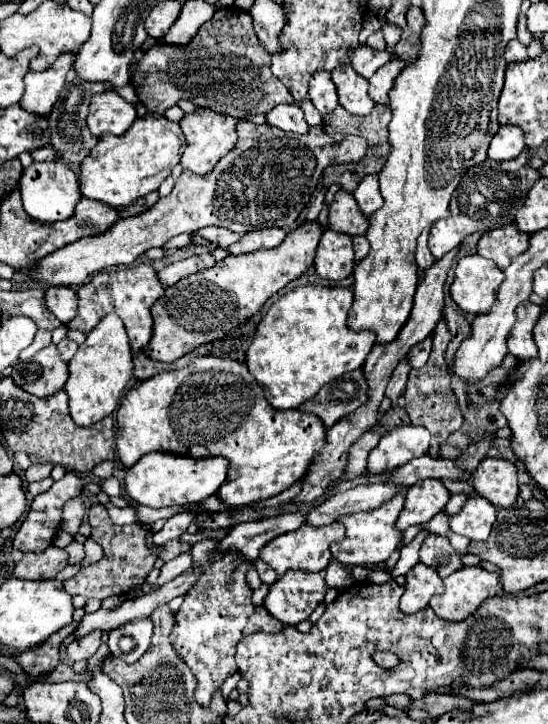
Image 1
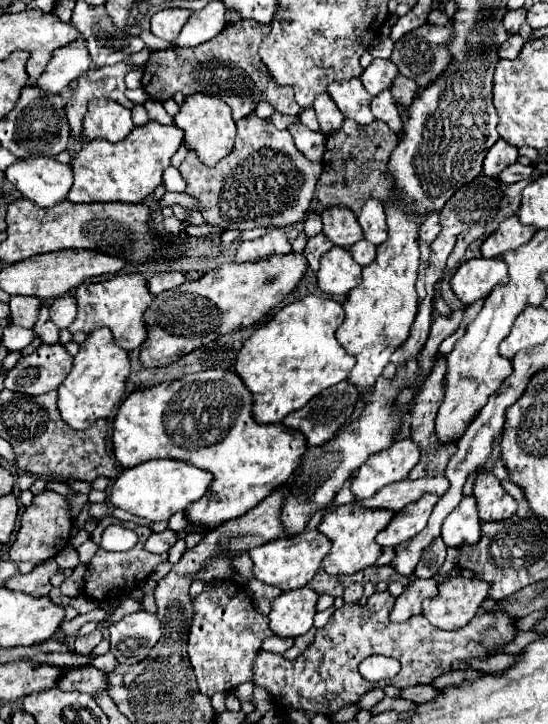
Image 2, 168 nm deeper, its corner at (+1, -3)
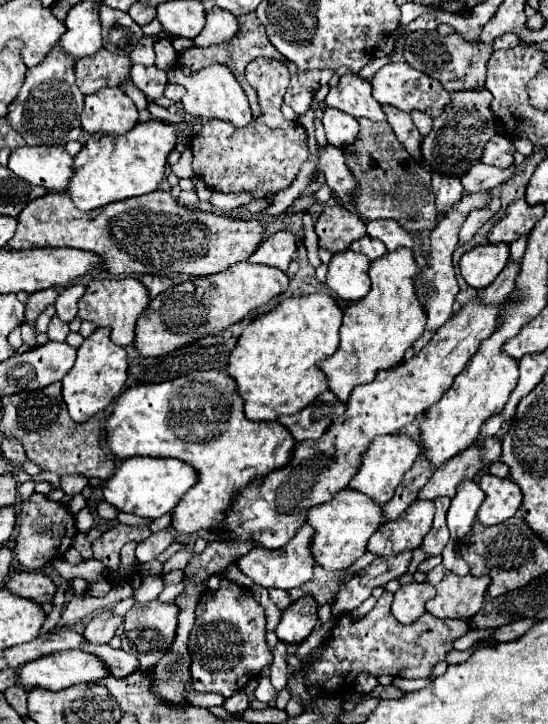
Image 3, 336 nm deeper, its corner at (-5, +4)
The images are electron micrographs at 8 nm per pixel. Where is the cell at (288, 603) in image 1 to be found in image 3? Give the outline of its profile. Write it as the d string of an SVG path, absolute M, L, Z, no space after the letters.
M311 595L295 601L287 611L283 611L283 619L277 625L275 635L279 641L287 645L303 643L317 625L317 603Z

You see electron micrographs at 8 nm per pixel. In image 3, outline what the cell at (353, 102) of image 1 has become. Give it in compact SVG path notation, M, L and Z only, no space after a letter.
M343 75L339 83L329 89L325 105L345 111L355 119L367 117L371 121L385 121L381 103L371 95L371 83L357 75Z

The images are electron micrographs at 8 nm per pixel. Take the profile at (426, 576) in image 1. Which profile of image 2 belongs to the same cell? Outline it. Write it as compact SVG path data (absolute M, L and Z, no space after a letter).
M417 578L415 582L407 584L403 594L397 598L395 608L391 612L393 622L407 622L411 616L421 612L421 602L425 598L433 598L437 594L437 582L435 580L423 580Z

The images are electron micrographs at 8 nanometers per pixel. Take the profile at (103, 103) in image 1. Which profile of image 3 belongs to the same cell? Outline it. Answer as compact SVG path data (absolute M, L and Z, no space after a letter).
M103 87L93 95L85 95L81 125L87 133L127 133L137 123L137 107L119 87Z

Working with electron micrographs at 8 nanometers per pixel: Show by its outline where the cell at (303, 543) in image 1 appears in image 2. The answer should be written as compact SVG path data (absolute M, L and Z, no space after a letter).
M305 530L303 534L297 536L285 536L277 538L275 542L265 542L263 546L255 546L253 550L249 550L249 556L255 564L253 566L255 578L259 578L265 584L275 584L281 590L293 590L293 588L303 588L313 580L329 548L331 542L325 534L321 534L319 530Z

